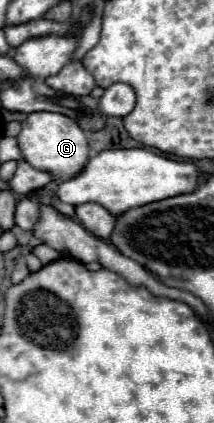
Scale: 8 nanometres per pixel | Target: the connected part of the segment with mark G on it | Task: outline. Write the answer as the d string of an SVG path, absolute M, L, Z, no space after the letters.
M51 112L29 114L29 118L21 124L17 140L23 152L23 160L27 160L37 170L49 172L57 180L75 178L89 160L89 144L85 132L79 128L77 122L71 122L71 118L63 114L51 114Z

